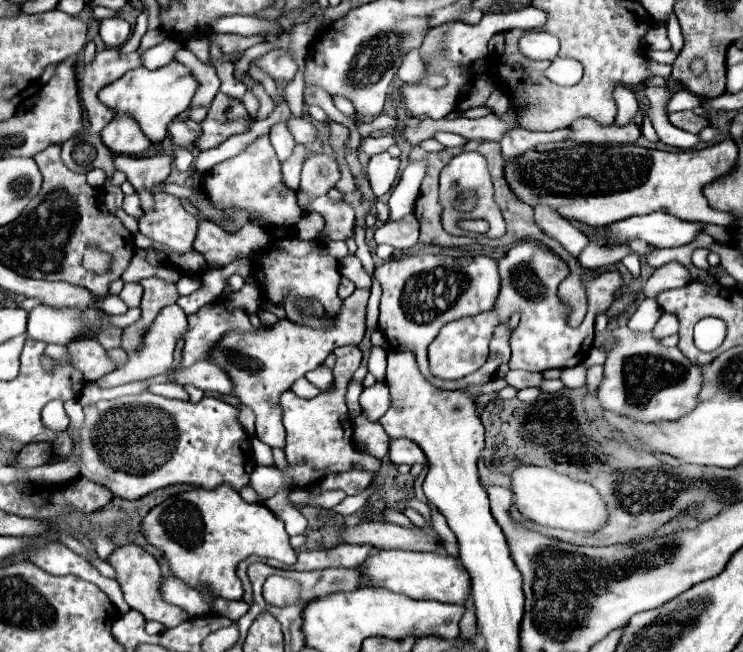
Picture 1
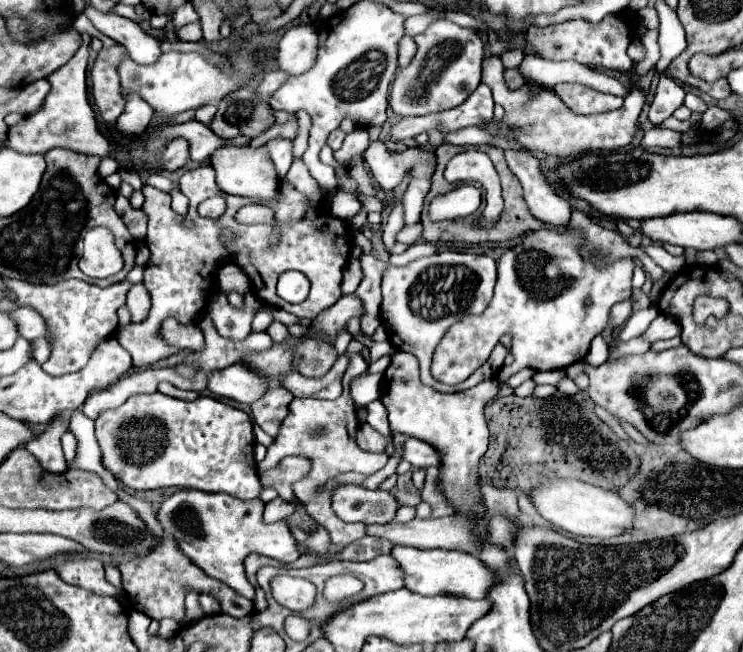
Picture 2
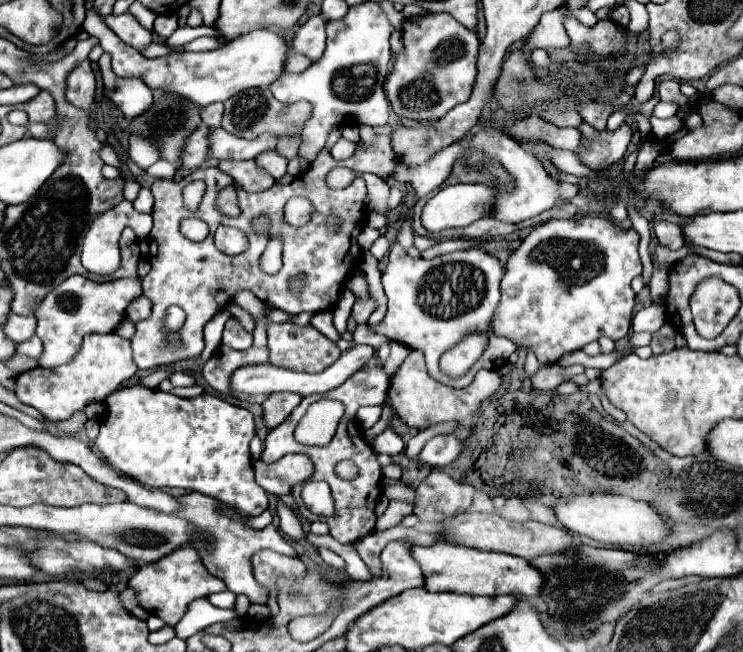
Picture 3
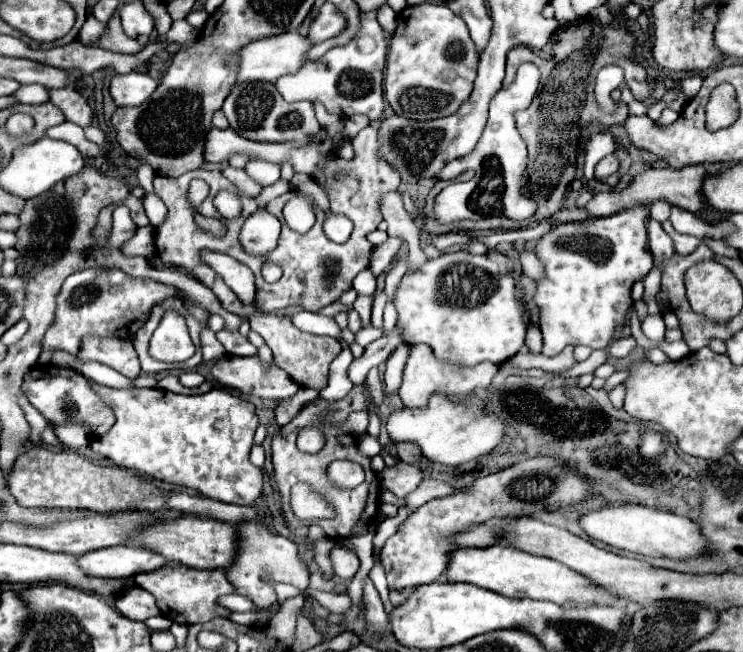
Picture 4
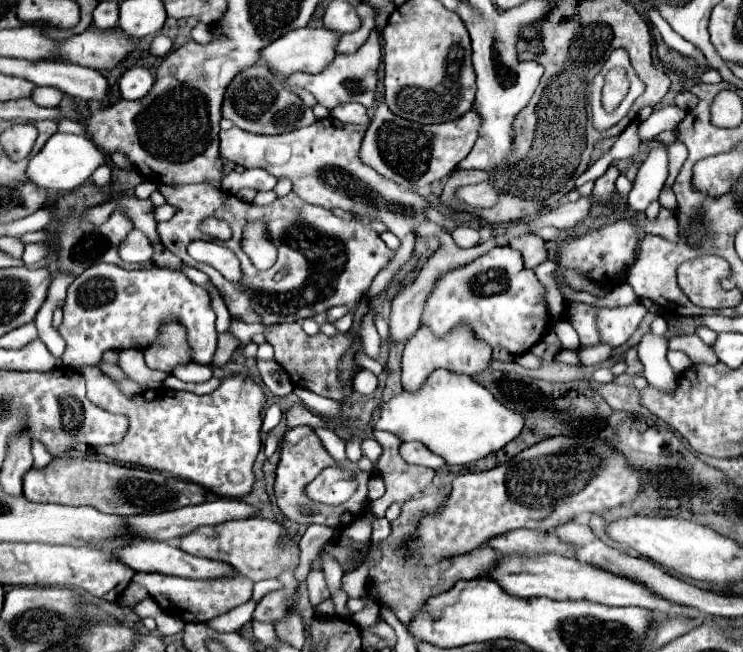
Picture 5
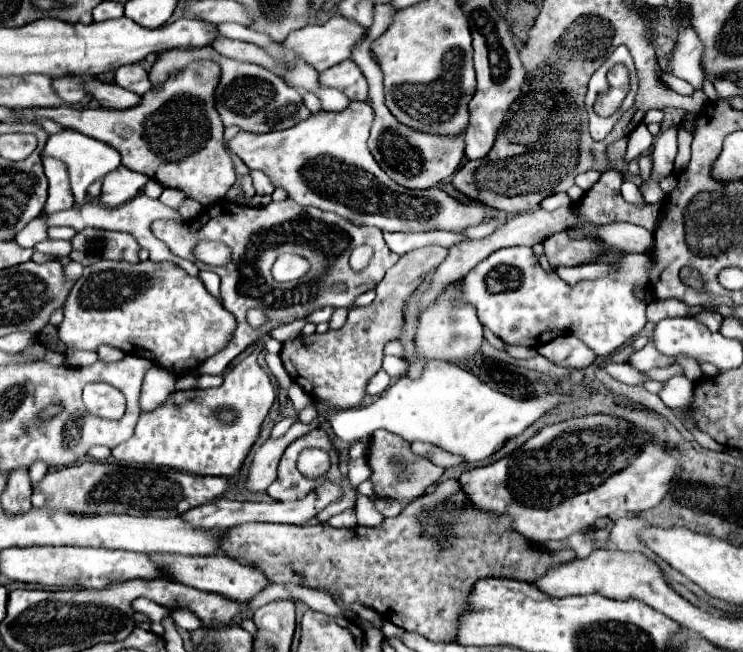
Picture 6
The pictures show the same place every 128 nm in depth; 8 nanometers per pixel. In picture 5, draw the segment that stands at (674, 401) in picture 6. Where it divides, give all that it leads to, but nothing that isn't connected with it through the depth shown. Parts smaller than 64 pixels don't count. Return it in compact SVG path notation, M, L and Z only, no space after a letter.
M648 332L638 344L638 358L643 364L646 380L660 392L674 390L678 382L678 374L668 364L666 352L668 352L668 342L664 340L664 336L654 336L652 332Z

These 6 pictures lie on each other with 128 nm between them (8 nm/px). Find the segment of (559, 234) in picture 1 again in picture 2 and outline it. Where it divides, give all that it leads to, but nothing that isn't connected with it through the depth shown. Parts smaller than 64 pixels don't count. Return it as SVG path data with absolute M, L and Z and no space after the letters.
M504 150L504 156L524 188L524 200L530 214L552 226L568 224L572 210L570 200L552 188L540 168L540 162L534 156L516 150Z

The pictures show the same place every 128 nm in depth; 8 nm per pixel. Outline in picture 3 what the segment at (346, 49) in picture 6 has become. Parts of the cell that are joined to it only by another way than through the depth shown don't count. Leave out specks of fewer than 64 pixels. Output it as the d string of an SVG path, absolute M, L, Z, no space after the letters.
M86 12L86 20L82 28L100 40L104 52L112 56L112 70L122 78L140 78L152 90L160 88L166 92L176 92L194 104L208 106L212 102L224 102L232 98L236 92L246 88L264 88L278 80L284 72L284 62L288 56L286 40L274 30L256 30L244 34L230 44L212 50L212 52L170 52L162 58L148 60L136 48L124 44L96 12Z

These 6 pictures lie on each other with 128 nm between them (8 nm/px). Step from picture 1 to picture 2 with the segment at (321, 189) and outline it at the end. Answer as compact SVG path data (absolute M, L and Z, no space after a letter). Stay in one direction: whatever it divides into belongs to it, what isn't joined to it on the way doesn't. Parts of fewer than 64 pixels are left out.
M354 130L352 134L348 134L344 144L342 144L342 148L334 152L338 164L340 166L348 166L352 156L362 156L364 150L368 148L368 142L370 140L368 140L368 132L366 130Z

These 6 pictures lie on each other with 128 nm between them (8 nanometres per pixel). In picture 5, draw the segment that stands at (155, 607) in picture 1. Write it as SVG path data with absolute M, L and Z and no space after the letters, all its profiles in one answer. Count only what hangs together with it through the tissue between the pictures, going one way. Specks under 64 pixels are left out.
M137 572L133 582L142 584L162 610L174 610L185 622L207 622L230 608L236 608L252 598L252 580L236 576L236 580L180 580L178 576L160 576L156 573Z

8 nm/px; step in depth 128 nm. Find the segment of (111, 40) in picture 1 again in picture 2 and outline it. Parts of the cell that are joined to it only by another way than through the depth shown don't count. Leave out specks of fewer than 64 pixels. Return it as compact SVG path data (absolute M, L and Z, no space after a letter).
M86 4L86 8L82 10L82 14L108 38L112 38L114 42L126 46L128 54L132 56L134 62L141 65L154 64L160 58L160 42L150 36L140 24L122 18L118 14L102 14L96 8L92 8L90 4Z

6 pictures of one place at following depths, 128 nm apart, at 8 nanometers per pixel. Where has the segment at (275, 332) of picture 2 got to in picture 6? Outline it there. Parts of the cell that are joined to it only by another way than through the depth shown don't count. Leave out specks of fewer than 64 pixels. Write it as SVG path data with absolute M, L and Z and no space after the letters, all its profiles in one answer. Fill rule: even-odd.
M200 242L196 246L196 258L206 262L206 264L214 264L214 266L224 266L230 260L230 252L228 246L224 244L216 244L216 242ZM430 244L400 256L400 260L386 272L376 286L376 300L364 308L352 308L348 322L340 330L328 330L324 334L298 336L284 344L280 356L286 372L294 382L322 400L328 408L344 410L362 404L370 378L382 368L384 346L402 336L406 300L418 290L428 272L434 272L438 264L448 256L448 248Z

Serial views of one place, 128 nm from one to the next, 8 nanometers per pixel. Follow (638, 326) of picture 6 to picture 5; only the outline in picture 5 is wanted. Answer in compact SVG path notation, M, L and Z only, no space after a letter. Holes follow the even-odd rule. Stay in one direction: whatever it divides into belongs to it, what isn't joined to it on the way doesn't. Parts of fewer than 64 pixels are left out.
M510 246L492 248L472 264L444 274L428 298L422 314L424 326L430 326L432 332L442 336L460 322L466 322L490 346L502 346L514 356L524 354L544 338L550 326L546 288L538 282L534 270L524 268L518 250ZM630 304L630 306L594 306L596 308L596 324L600 332L600 342L612 348L622 346L628 338L638 330L646 308L644 304Z

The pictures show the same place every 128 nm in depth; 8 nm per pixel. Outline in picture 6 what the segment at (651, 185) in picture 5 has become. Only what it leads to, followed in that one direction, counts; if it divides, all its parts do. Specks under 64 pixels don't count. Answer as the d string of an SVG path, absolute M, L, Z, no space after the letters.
M678 124L676 126L670 126L668 130L660 132L656 136L656 142L652 146L652 160L654 160L654 178L658 180L660 176L666 176L666 174L672 174L674 170L674 158L676 158L676 150L678 150L678 144L676 144L676 138L678 138Z

